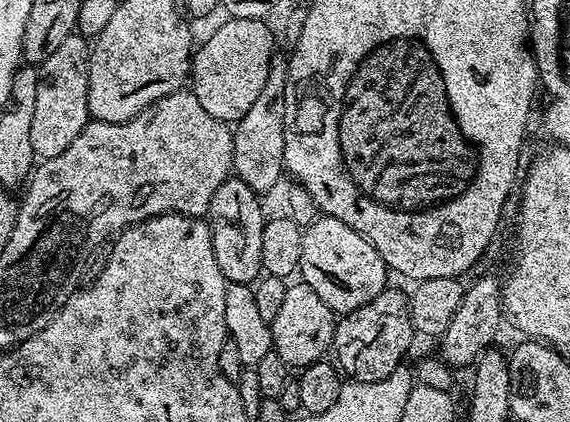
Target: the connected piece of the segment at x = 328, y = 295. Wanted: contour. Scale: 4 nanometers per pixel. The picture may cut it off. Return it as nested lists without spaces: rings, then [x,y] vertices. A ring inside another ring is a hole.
[[[326,216],[316,218],[304,229],[301,264],[297,274],[339,316],[369,304],[389,286],[389,271],[385,260],[381,260],[377,248],[373,248],[370,240],[361,236],[361,232],[349,228],[349,224],[341,224],[341,220]]]

